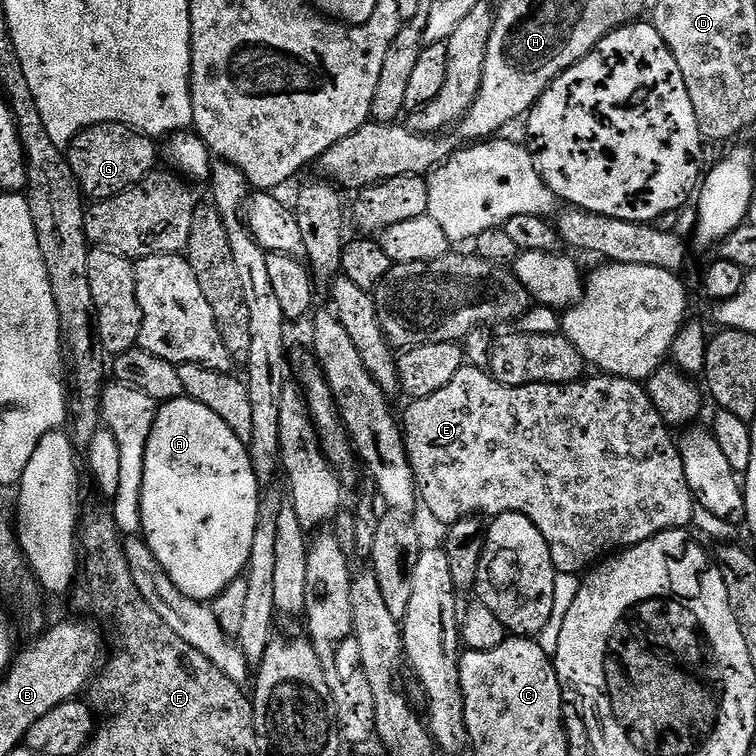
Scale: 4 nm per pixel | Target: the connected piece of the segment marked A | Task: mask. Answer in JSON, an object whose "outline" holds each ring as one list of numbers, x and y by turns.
{"outline":[[187,398,166,400,157,407,156,421,150,430,150,438,146,442,144,477,140,491,140,527,144,543,158,558,160,567,167,570,174,586,178,586,178,590,182,590,182,594,186,594,186,598,211,602,216,599,219,592,226,590,226,586,230,586,230,582,239,580,245,575,250,562,250,549,254,547,254,530,258,526,261,499,262,485,260,479,254,474,254,466,248,457,247,443,240,440,238,434,234,434,234,430,230,430,230,426,226,426,226,422,222,422,222,418,218,418,218,414,214,414,214,410]]}

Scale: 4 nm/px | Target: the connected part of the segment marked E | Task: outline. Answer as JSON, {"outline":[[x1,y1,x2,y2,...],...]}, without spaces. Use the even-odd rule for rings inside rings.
{"outline":[[465,366,458,370,458,374,454,374,454,378,450,378,450,382,446,382,446,386,442,386,442,390,438,390,438,394,430,394,421,400,412,400,411,403,409,403,409,408,405,410,404,416,402,412,402,427,404,429,404,445,408,451,412,473,416,479,416,491,418,493,419,503,423,505,423,507,425,504,425,506,428,507,429,514,432,515,438,523,444,524,443,526,451,526,459,520,468,517,481,516,484,518,495,518,507,512,521,512,522,514,526,514,526,518,530,518,530,522,534,522,534,526,538,526,538,530,542,530,542,538,546,538,546,542,550,546,550,554,552,555,552,561,554,562,557,573,583,573,585,570,591,569,597,562,603,561,609,554,615,554,625,548,632,548,635,544,646,542,650,537,657,536,659,532,668,532,671,528,687,529,692,523,692,515,696,512,698,504,697,501,692,499,692,491,686,482,686,470,680,457,677,441,674,439,674,436,671,436,673,433,670,431,669,426,664,423,663,418,659,416,658,410,653,406,645,385,634,380,627,380,621,376,610,376,607,374,596,374,593,380,588,379,589,378,581,378,577,380,575,384,527,384,521,388,511,388,505,384,498,383,497,380,483,368]]}

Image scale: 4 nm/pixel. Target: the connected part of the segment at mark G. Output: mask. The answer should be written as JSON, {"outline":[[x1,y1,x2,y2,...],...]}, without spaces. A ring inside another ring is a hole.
{"outline":[[95,124,83,128,66,149,68,165,78,178,80,190,93,201,109,200,133,188,154,171,158,164,158,144,128,124]]}

